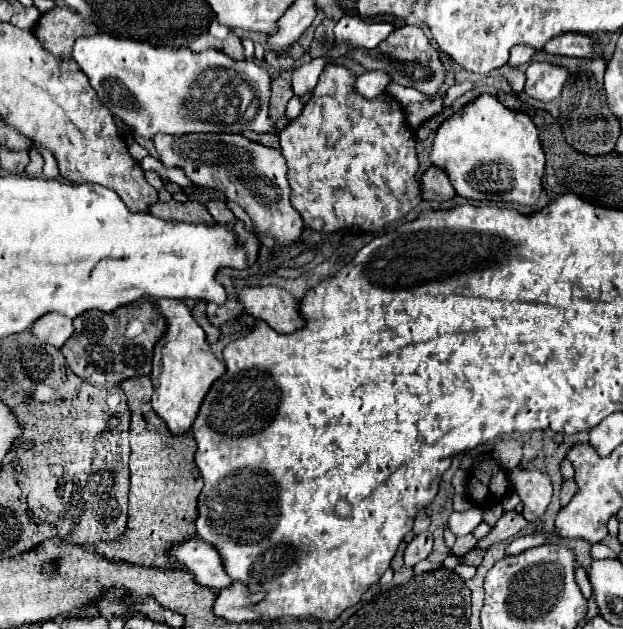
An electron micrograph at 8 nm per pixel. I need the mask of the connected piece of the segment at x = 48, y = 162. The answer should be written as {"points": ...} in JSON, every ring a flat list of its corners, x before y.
{"points":[[39,148,39,152,41,152,41,154,43,154,43,158,45,158,43,176,45,176,45,178,59,178,59,168,57,168,57,162,55,162,55,158,51,156,51,152,41,150,41,148]]}

